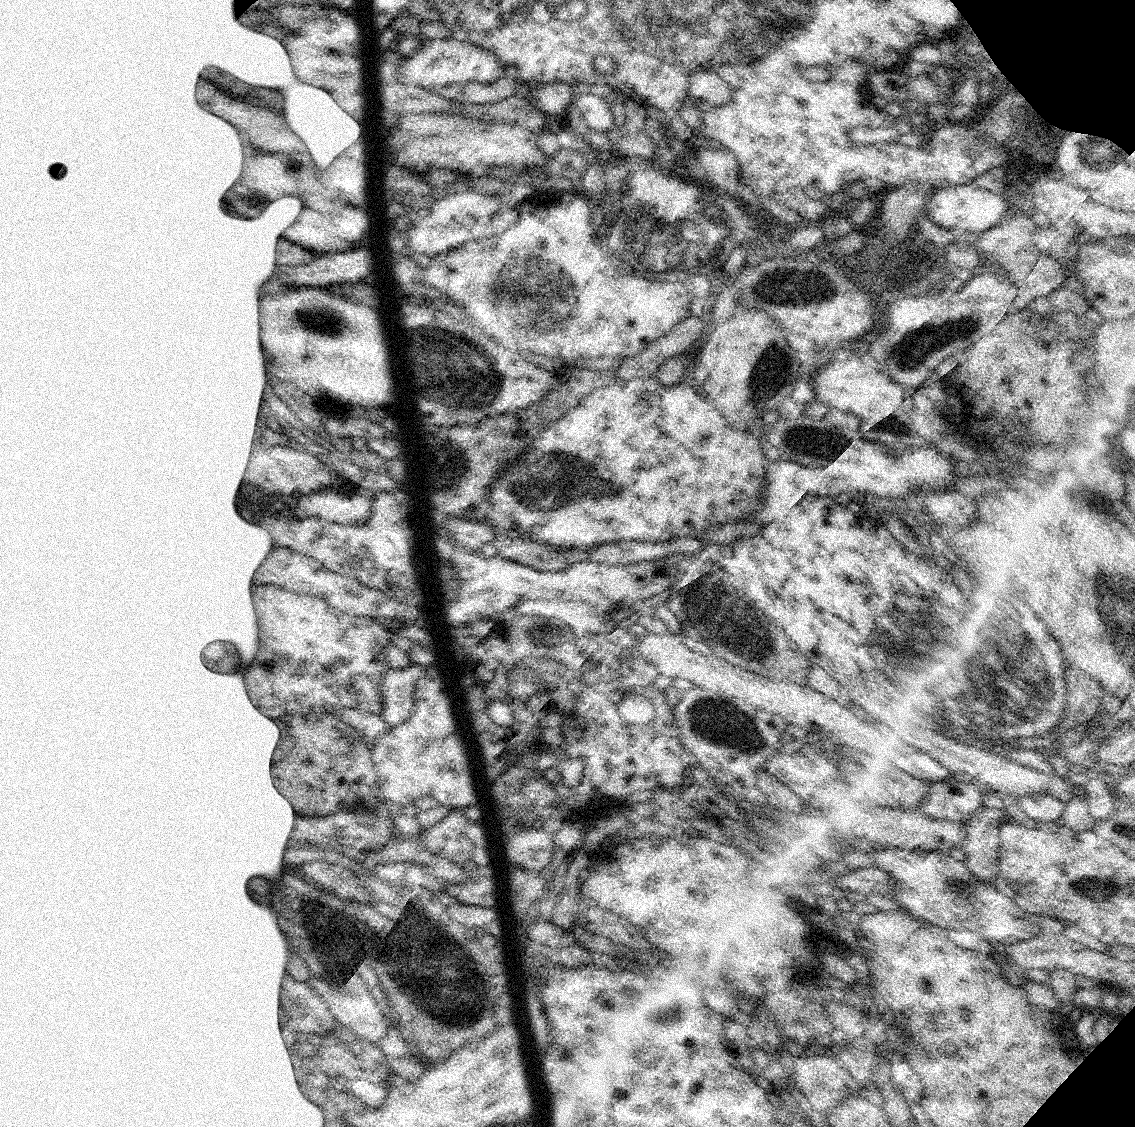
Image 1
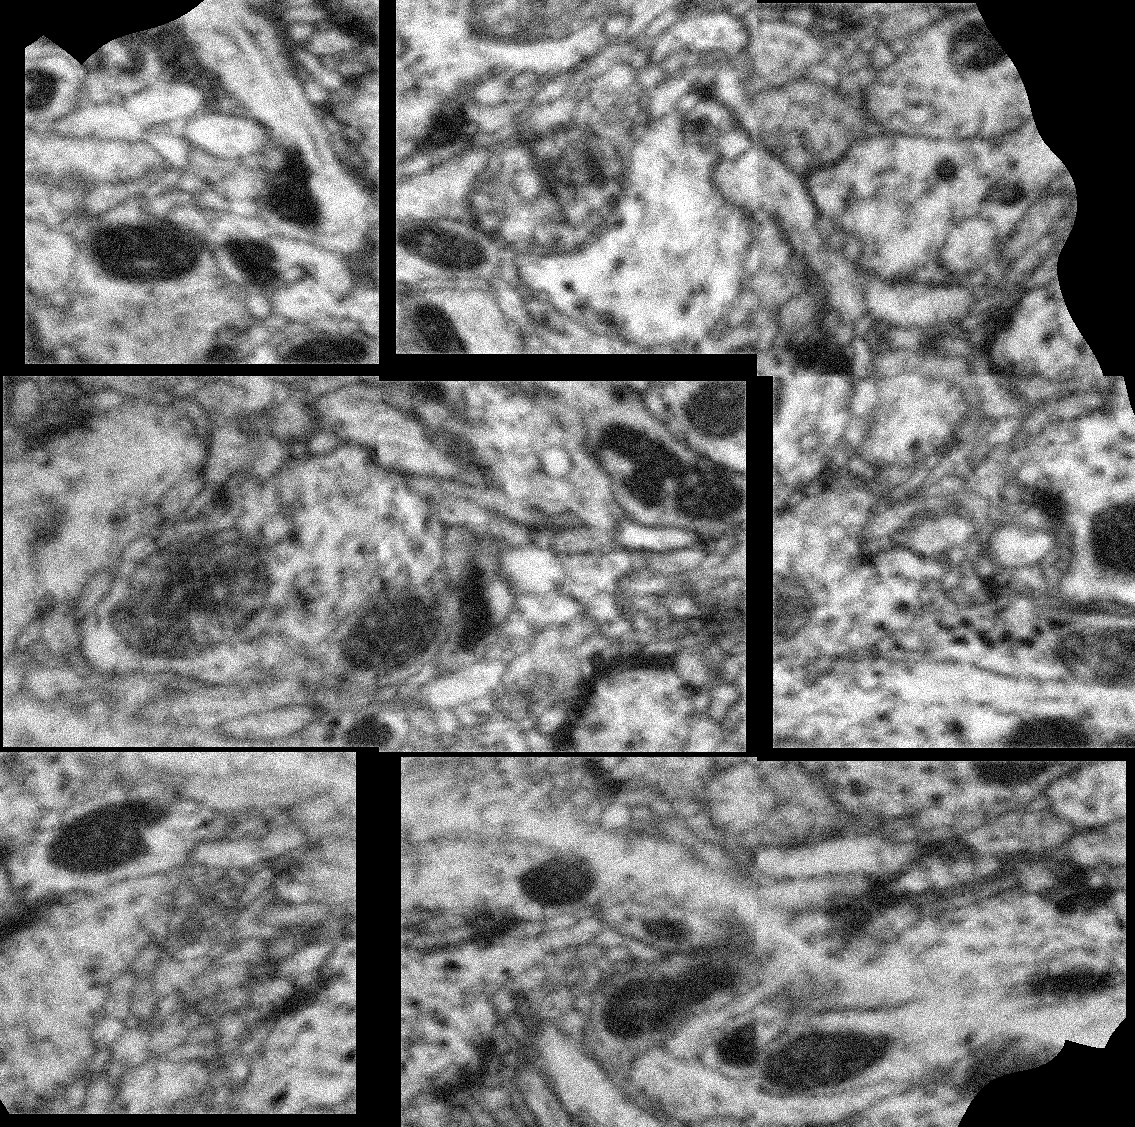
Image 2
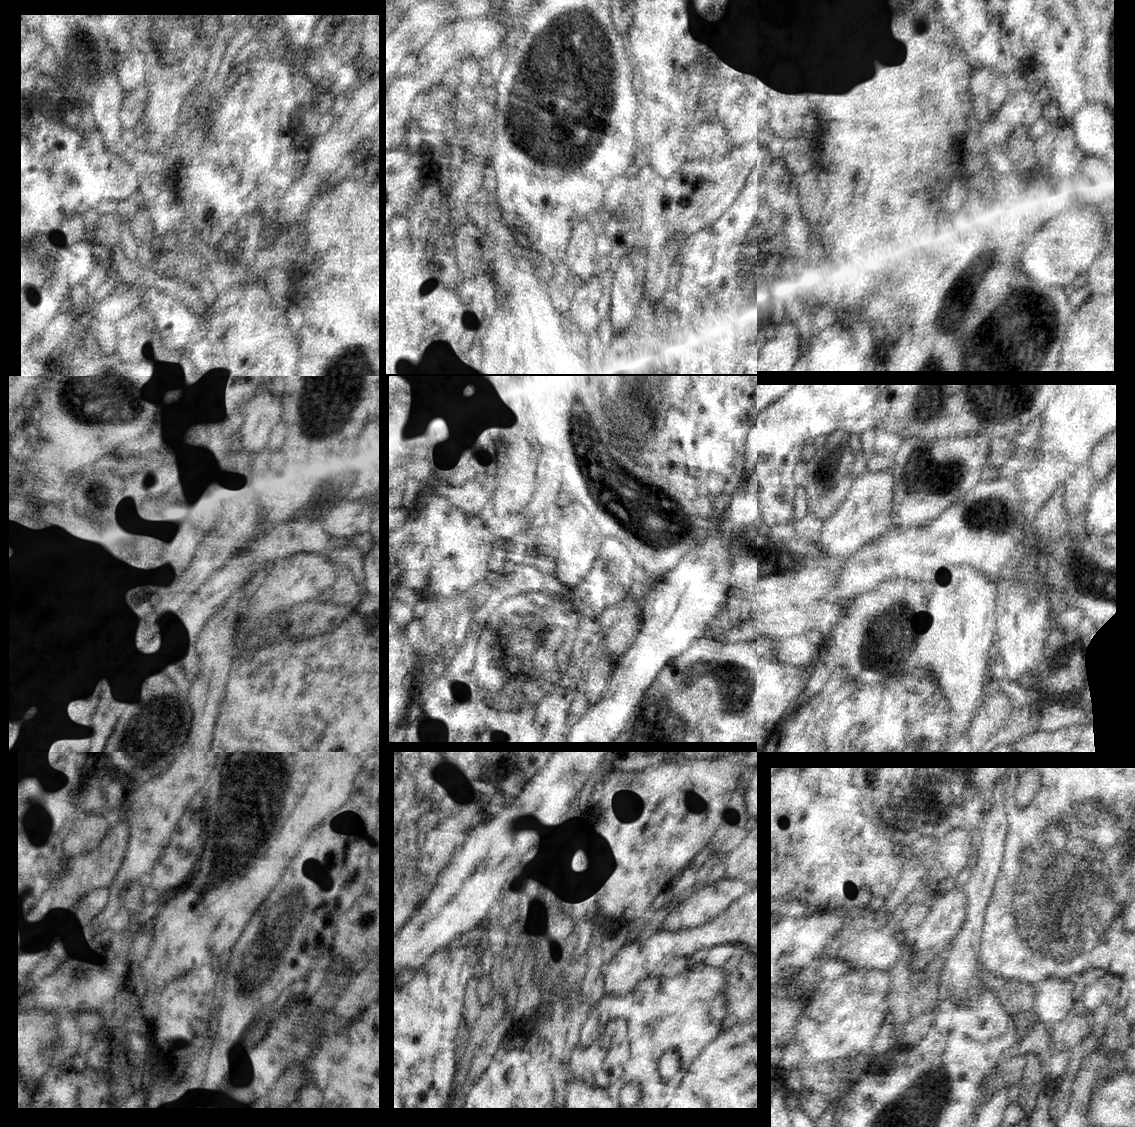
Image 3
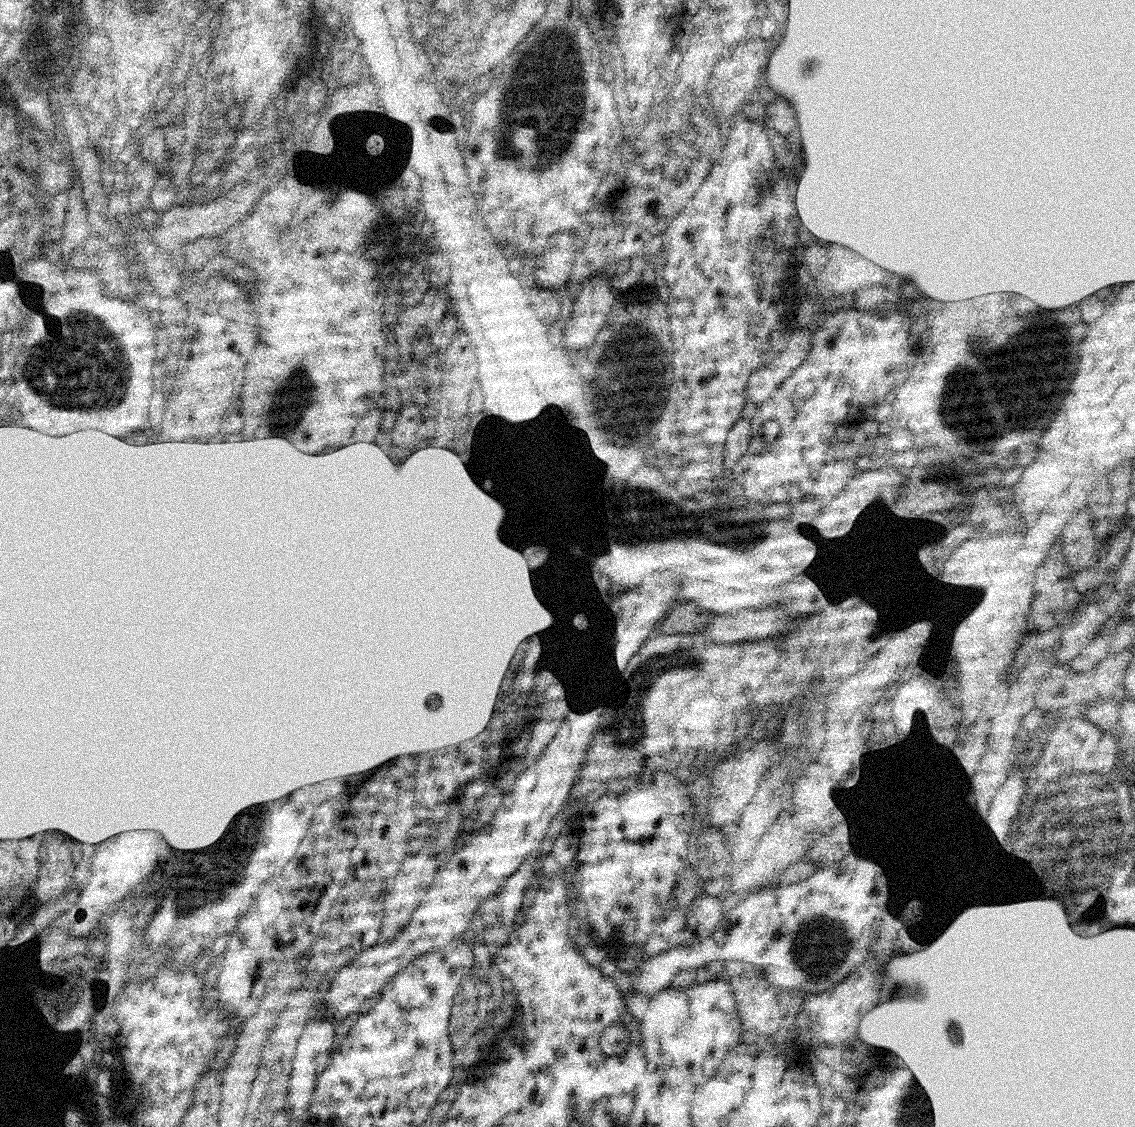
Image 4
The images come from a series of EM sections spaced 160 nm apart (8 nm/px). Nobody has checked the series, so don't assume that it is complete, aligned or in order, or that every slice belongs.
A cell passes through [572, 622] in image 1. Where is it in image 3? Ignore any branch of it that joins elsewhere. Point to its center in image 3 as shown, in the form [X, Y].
[578, 536]

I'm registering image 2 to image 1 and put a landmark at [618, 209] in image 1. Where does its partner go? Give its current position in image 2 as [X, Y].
[586, 174]

